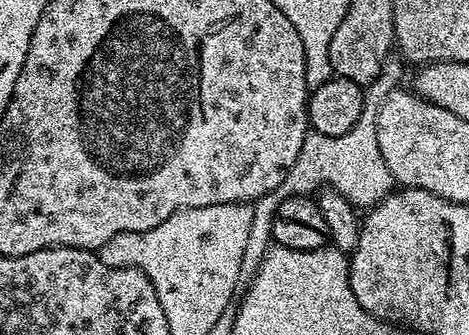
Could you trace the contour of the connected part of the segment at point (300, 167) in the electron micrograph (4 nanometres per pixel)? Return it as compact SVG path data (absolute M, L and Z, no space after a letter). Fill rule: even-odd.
M389 56L385 59L377 76L363 89L362 112L357 118L357 124L349 132L335 137L308 131L301 152L298 153L297 160L286 174L285 180L273 192L257 198L253 204L252 227L249 228L248 242L245 243L241 260L240 281L250 281L259 270L267 251L270 250L273 240L271 236L273 214L277 210L277 205L284 199L292 198L293 195L309 196L327 187L343 195L356 209L365 210L375 206L392 193L395 181L388 165L385 164L385 158L377 141L376 118L385 97L402 85L403 69L405 64L400 57Z

